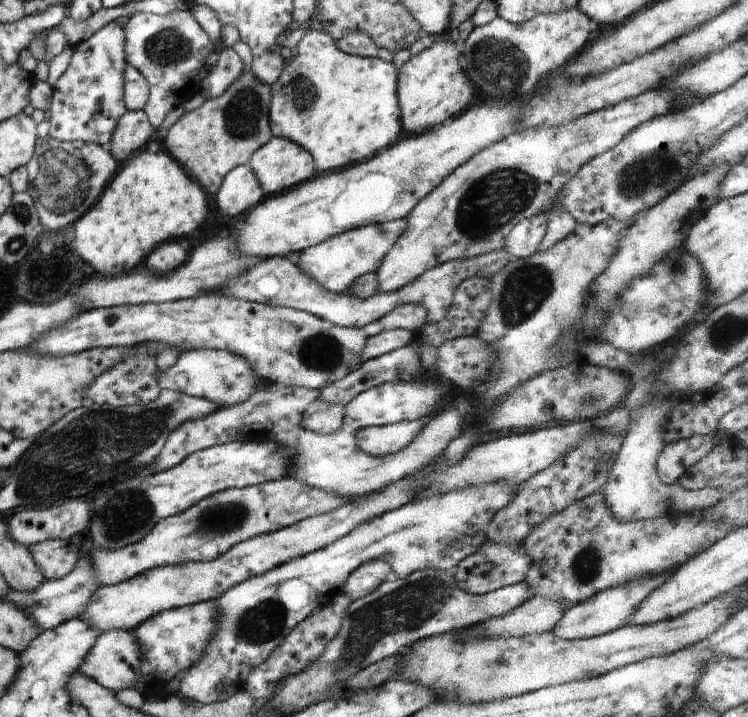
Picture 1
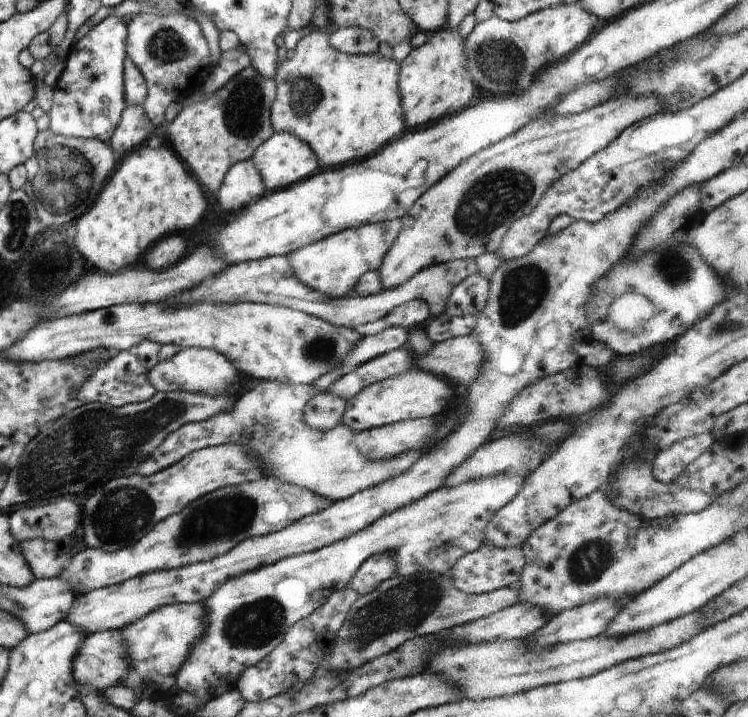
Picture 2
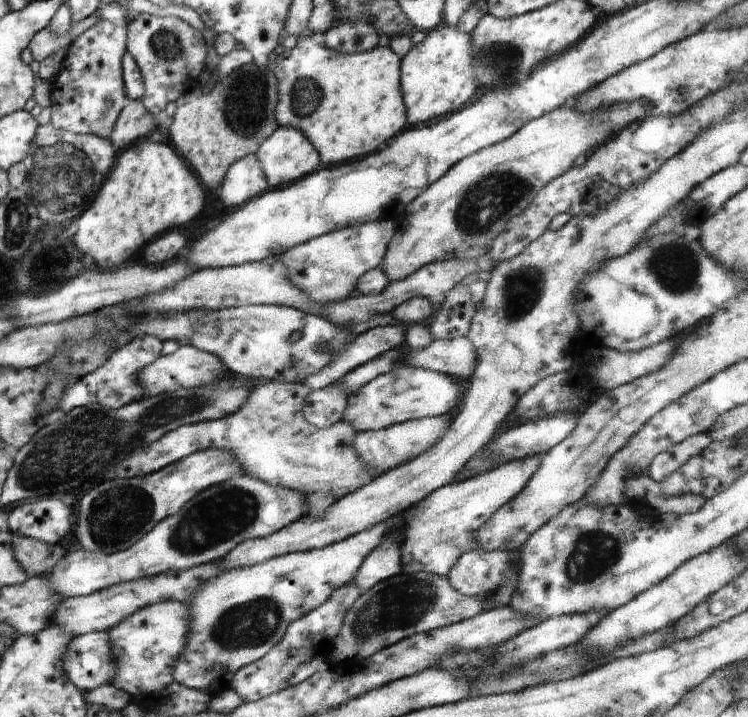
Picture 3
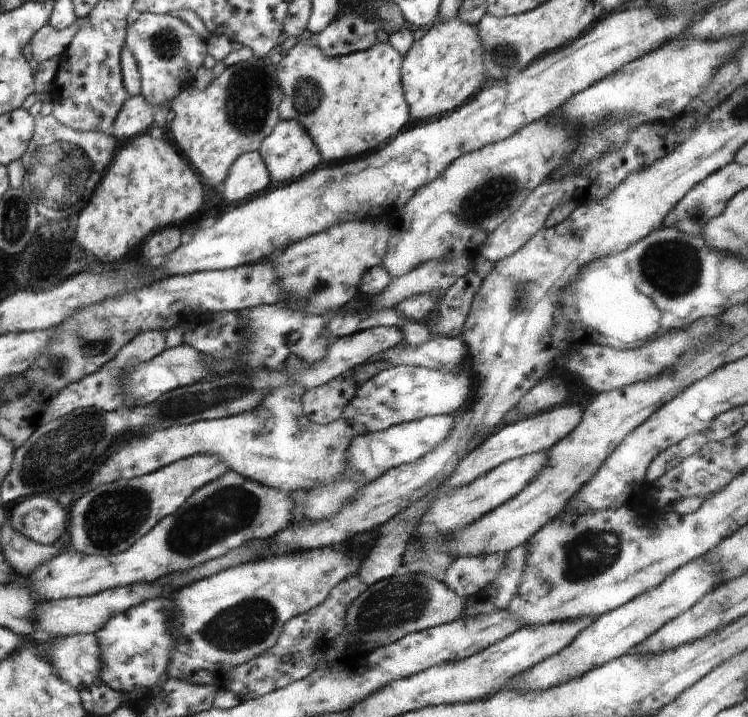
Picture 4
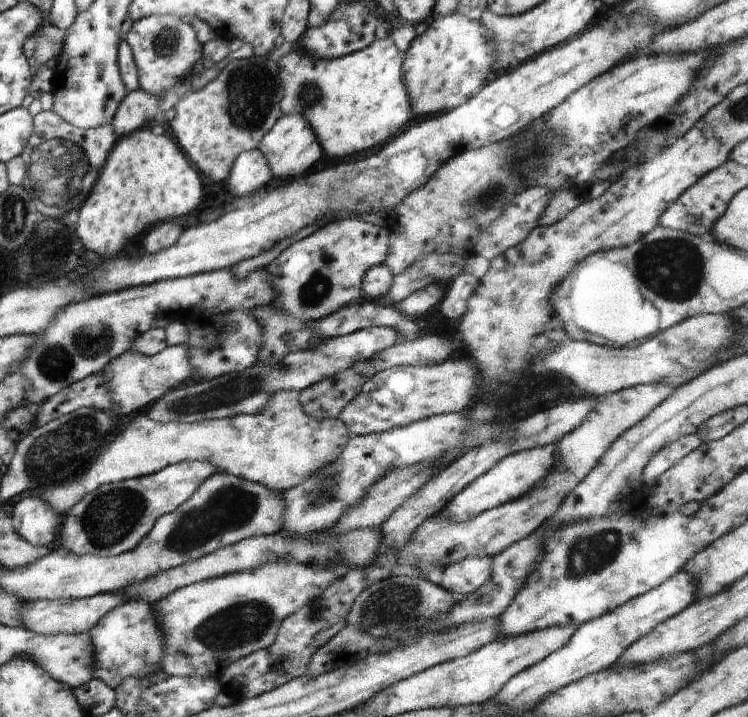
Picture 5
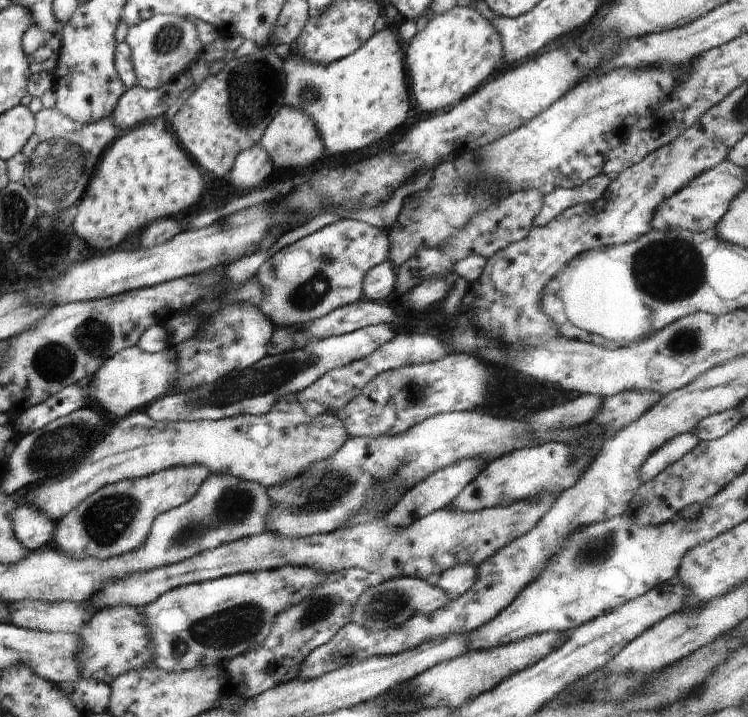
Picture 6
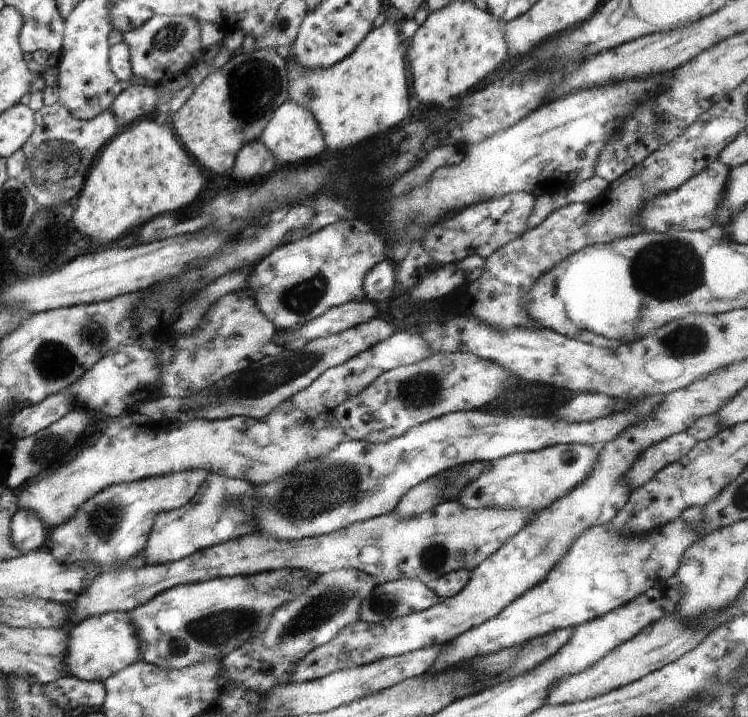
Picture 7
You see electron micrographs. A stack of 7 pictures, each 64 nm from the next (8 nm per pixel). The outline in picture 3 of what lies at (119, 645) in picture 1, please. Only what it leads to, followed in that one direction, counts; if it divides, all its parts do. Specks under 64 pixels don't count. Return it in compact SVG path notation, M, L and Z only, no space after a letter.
M108 631L74 636L62 656L62 668L82 692L110 684L116 676L116 658L112 656Z

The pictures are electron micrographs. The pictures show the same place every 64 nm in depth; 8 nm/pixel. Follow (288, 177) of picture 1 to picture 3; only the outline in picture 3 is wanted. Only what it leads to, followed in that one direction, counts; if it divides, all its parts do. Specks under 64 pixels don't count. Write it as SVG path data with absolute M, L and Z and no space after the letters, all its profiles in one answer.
M294 126L277 127L260 145L255 155L258 162L260 162L260 166L262 166L262 170L264 170L268 189L272 190L291 185L321 167L318 151L312 146L310 140Z

